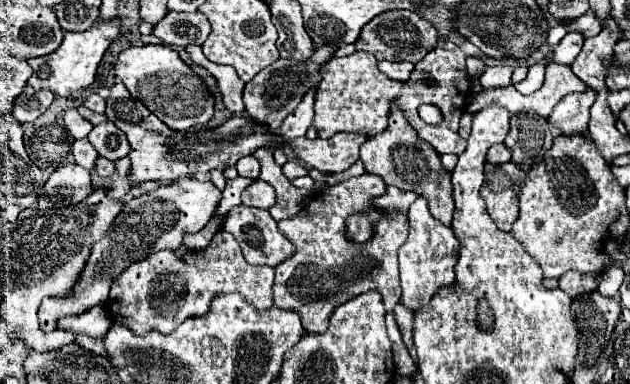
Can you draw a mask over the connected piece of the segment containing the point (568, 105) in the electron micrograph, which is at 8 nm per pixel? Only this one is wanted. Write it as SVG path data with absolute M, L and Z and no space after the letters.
M587 89L585 93L571 93L563 97L551 117L549 123L561 129L561 135L585 135L587 133L587 121L589 121L589 109L595 101L595 91Z

